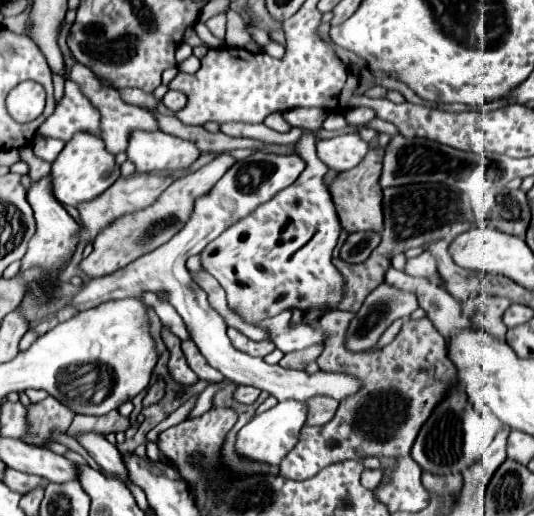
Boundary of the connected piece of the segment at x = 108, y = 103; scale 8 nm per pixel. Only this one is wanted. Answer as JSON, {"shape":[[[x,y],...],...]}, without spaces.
{"shape":[[[75,60],[73,68],[71,68],[71,72],[69,72],[69,78],[71,78],[73,82],[77,82],[77,84],[81,86],[81,90],[85,90],[85,96],[97,106],[97,110],[101,110],[101,136],[103,136],[105,148],[107,148],[111,154],[119,154],[119,152],[125,152],[125,150],[127,150],[131,132],[135,132],[135,130],[157,132],[157,130],[159,130],[159,122],[157,122],[155,114],[151,114],[151,112],[145,110],[145,108],[125,106],[125,102],[121,102],[117,90],[105,86],[105,84],[103,84],[87,66],[83,66],[81,62]]]}

